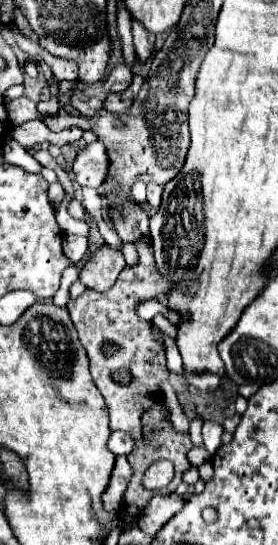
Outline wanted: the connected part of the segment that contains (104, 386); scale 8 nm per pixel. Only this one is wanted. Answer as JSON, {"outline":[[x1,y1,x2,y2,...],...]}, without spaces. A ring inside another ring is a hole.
{"outline":[[150,237,140,239,140,243,136,243,136,249,138,249,138,263,134,267,126,265,122,269,118,281,114,283,114,287,110,287,104,293,86,289,84,295,80,295,74,301,68,301,68,305,66,305,70,319,78,331,78,339,80,339,82,347,86,349,94,383,106,399,112,431,124,431,124,433,132,435,132,439,134,439,134,449,128,455,128,463,130,463,134,475,124,491,124,503,122,503,124,515,128,515,132,519,144,511,144,507,150,503,150,499,154,495,166,495,166,493,176,491,176,487,182,483,182,473,190,467,186,453,192,447,190,435,180,433,172,425,172,421,166,417,170,413,170,409,168,409,166,401,160,397,160,393,162,393,160,385,166,381,164,343,154,337,152,321,140,319,138,311,136,311,138,303,158,301,162,295,168,295,172,291,172,283,166,281,164,275,160,275,160,271,156,271,156,261,154,261,154,255,150,249],[104,341,114,341,116,345,120,345,120,351,116,351,112,357,102,357,100,347],[120,367,128,367,132,371,134,383,130,387,120,387,118,383,110,381,110,371,120,369],[156,459,172,461,176,475,168,487,160,489,160,491,146,491,146,489,142,489,142,475,148,469,148,465]]}

